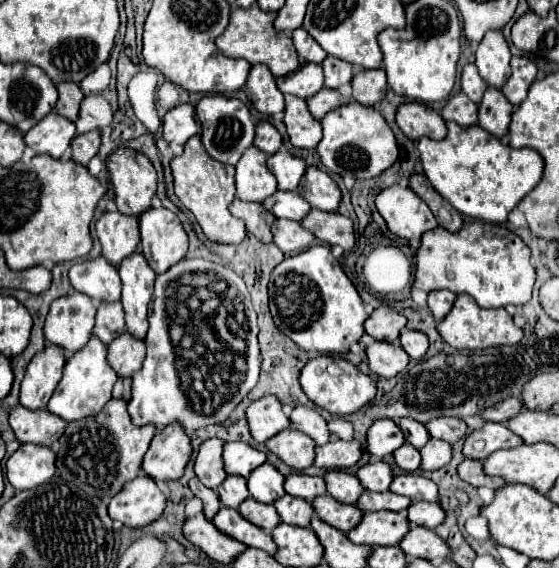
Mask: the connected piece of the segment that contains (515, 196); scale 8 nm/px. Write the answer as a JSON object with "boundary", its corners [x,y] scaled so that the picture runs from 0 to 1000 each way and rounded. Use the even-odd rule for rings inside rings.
{"boundary":[[[810,213],[800,217],[800,241],[789,248],[775,248],[767,241],[750,245],[750,276],[757,287],[757,301],[767,315],[767,322],[828,379],[857,389],[878,389],[878,393],[903,393],[911,371],[968,319],[971,308],[971,276],[953,262],[914,262],[911,255],[900,255],[889,241],[875,238],[864,224],[825,224]]]}

